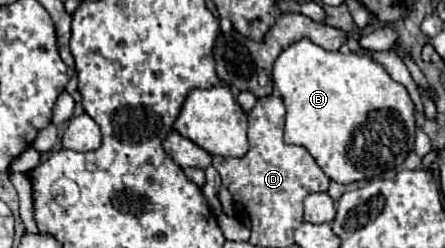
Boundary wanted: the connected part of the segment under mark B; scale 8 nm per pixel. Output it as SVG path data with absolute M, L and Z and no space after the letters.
M302 38L300 42L294 42L280 52L274 62L272 82L286 106L284 142L304 146L314 156L324 174L338 184L378 178L386 170L398 168L414 150L414 104L406 88L392 80L382 64L370 56L356 52L328 52L316 46L312 40Z

